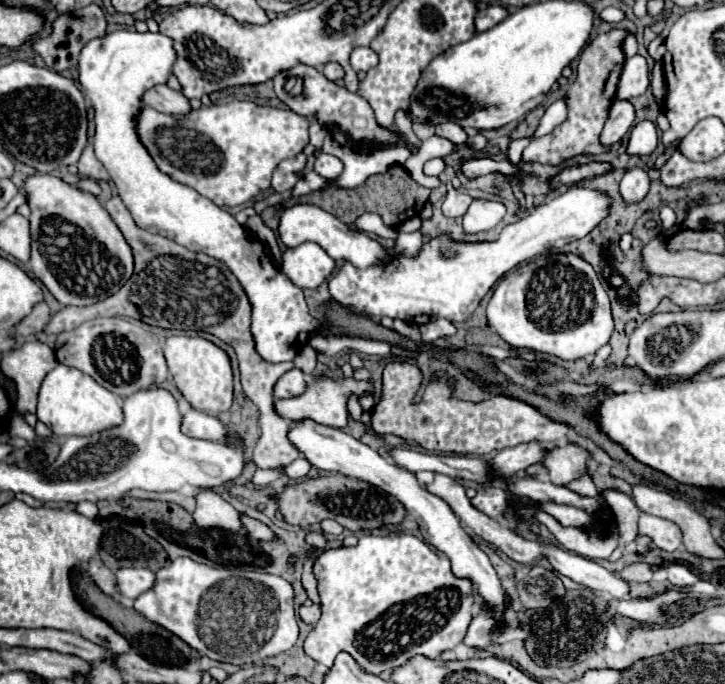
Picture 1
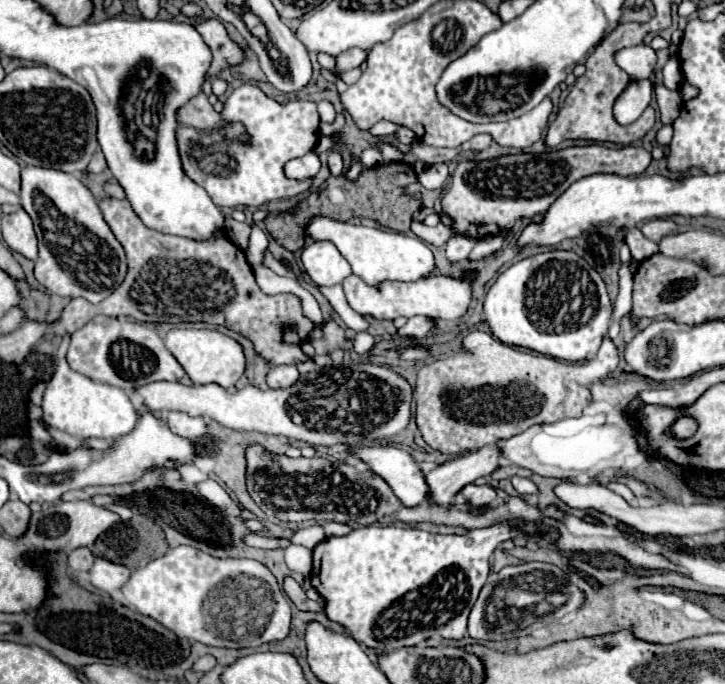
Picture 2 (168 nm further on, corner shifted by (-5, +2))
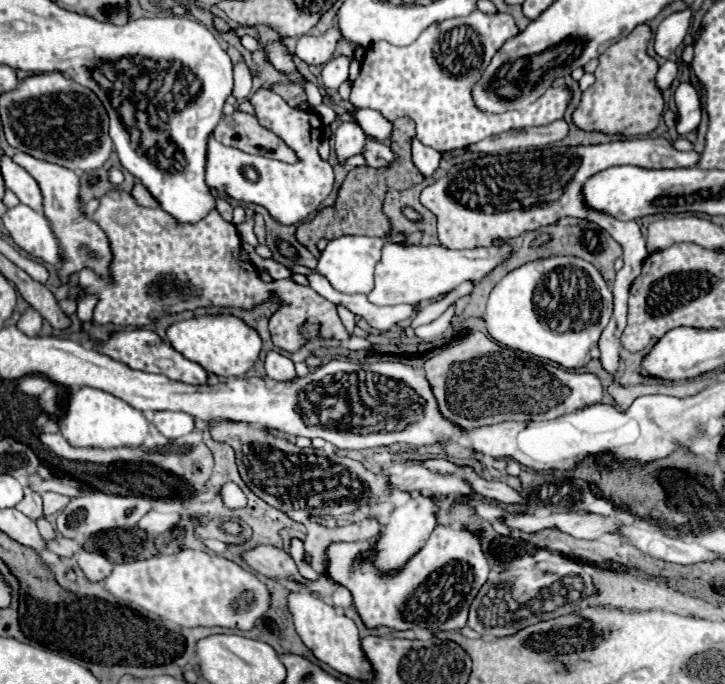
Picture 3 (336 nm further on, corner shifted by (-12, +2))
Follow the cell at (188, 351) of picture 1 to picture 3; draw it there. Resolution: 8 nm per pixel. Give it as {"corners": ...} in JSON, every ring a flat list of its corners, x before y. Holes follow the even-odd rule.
{"corners":[[202,316,202,318,184,320,170,326,166,334,176,352,200,364,206,372,216,374,218,378,244,376,256,364,262,348,262,342,256,330,248,328,242,320,234,316]]}

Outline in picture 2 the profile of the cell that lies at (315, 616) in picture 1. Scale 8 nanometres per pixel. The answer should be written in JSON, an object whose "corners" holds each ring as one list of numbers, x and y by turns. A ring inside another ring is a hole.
{"corners":[[287,576,287,578,283,580,283,592,285,592,285,594,295,602,295,606,301,608,301,610,311,610,311,612,323,610,315,600,309,600,309,598,307,598,303,586,297,584,291,576]]}

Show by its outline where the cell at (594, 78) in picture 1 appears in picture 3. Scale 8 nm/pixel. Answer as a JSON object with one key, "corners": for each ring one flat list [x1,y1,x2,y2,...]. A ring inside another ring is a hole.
{"corners":[[636,26,628,36,612,44,600,58,594,72,596,82,582,94,580,104,572,112,572,122,586,132,602,132,608,136,646,136,656,130,662,118,662,94,654,86,658,64,646,54,650,28]]}

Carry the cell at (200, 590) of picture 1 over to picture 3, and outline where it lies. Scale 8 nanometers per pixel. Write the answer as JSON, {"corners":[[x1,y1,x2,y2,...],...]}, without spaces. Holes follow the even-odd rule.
{"corners":[[184,548,172,556,154,556,148,560,116,564,112,576,108,576,102,586,110,594,136,602,180,628,222,626,252,630,268,616,272,606,270,590,256,578,254,572,244,570,224,556,212,556,204,550,192,548]]}

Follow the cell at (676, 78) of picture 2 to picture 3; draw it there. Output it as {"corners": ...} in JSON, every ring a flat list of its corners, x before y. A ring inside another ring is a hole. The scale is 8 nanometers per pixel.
{"corners":[[680,82,676,88,676,106,678,106,678,134,686,136,688,132,694,132,702,120,702,106,696,96,696,90,690,82]]}

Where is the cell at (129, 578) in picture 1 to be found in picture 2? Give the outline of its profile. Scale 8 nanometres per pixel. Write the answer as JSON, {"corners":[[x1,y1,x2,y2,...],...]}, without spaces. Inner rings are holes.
{"corners":[[95,558,93,566,89,570,89,582,91,582,91,586,95,586,99,590,113,592,125,584,129,574,131,574,131,570,127,566,113,564,105,558]]}

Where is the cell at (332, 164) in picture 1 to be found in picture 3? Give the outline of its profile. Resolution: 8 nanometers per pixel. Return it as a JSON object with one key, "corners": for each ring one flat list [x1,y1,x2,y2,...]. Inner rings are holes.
{"corners":[[340,122,334,128,326,126,324,134,334,140,334,150,336,150,340,164,344,164,348,158,356,154,362,154,366,146,366,138,368,138,356,122]]}

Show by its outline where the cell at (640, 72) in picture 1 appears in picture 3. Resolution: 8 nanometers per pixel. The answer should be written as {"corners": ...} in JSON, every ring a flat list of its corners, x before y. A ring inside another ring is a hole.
{"corners":[[686,8,682,12,674,12,666,20,662,20,662,24,658,26,656,38,654,38,654,50,658,56,668,58,682,44,686,32,688,32,688,26,690,26,690,14,692,14,692,10]]}

